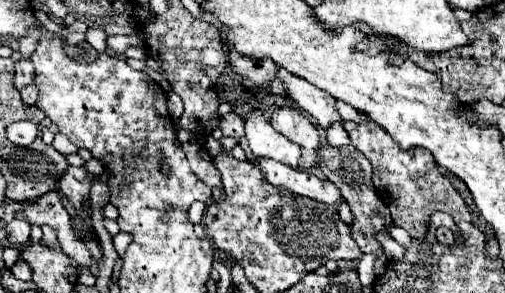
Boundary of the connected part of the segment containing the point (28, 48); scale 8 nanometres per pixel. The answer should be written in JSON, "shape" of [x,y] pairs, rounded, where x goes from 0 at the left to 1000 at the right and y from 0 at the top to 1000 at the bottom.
{"shape":[[[61,96],[61,102],[55,102],[53,116],[38,137],[38,171],[44,201],[59,198],[61,184],[69,174],[77,130],[81,130],[81,102],[77,102],[77,96]]]}

